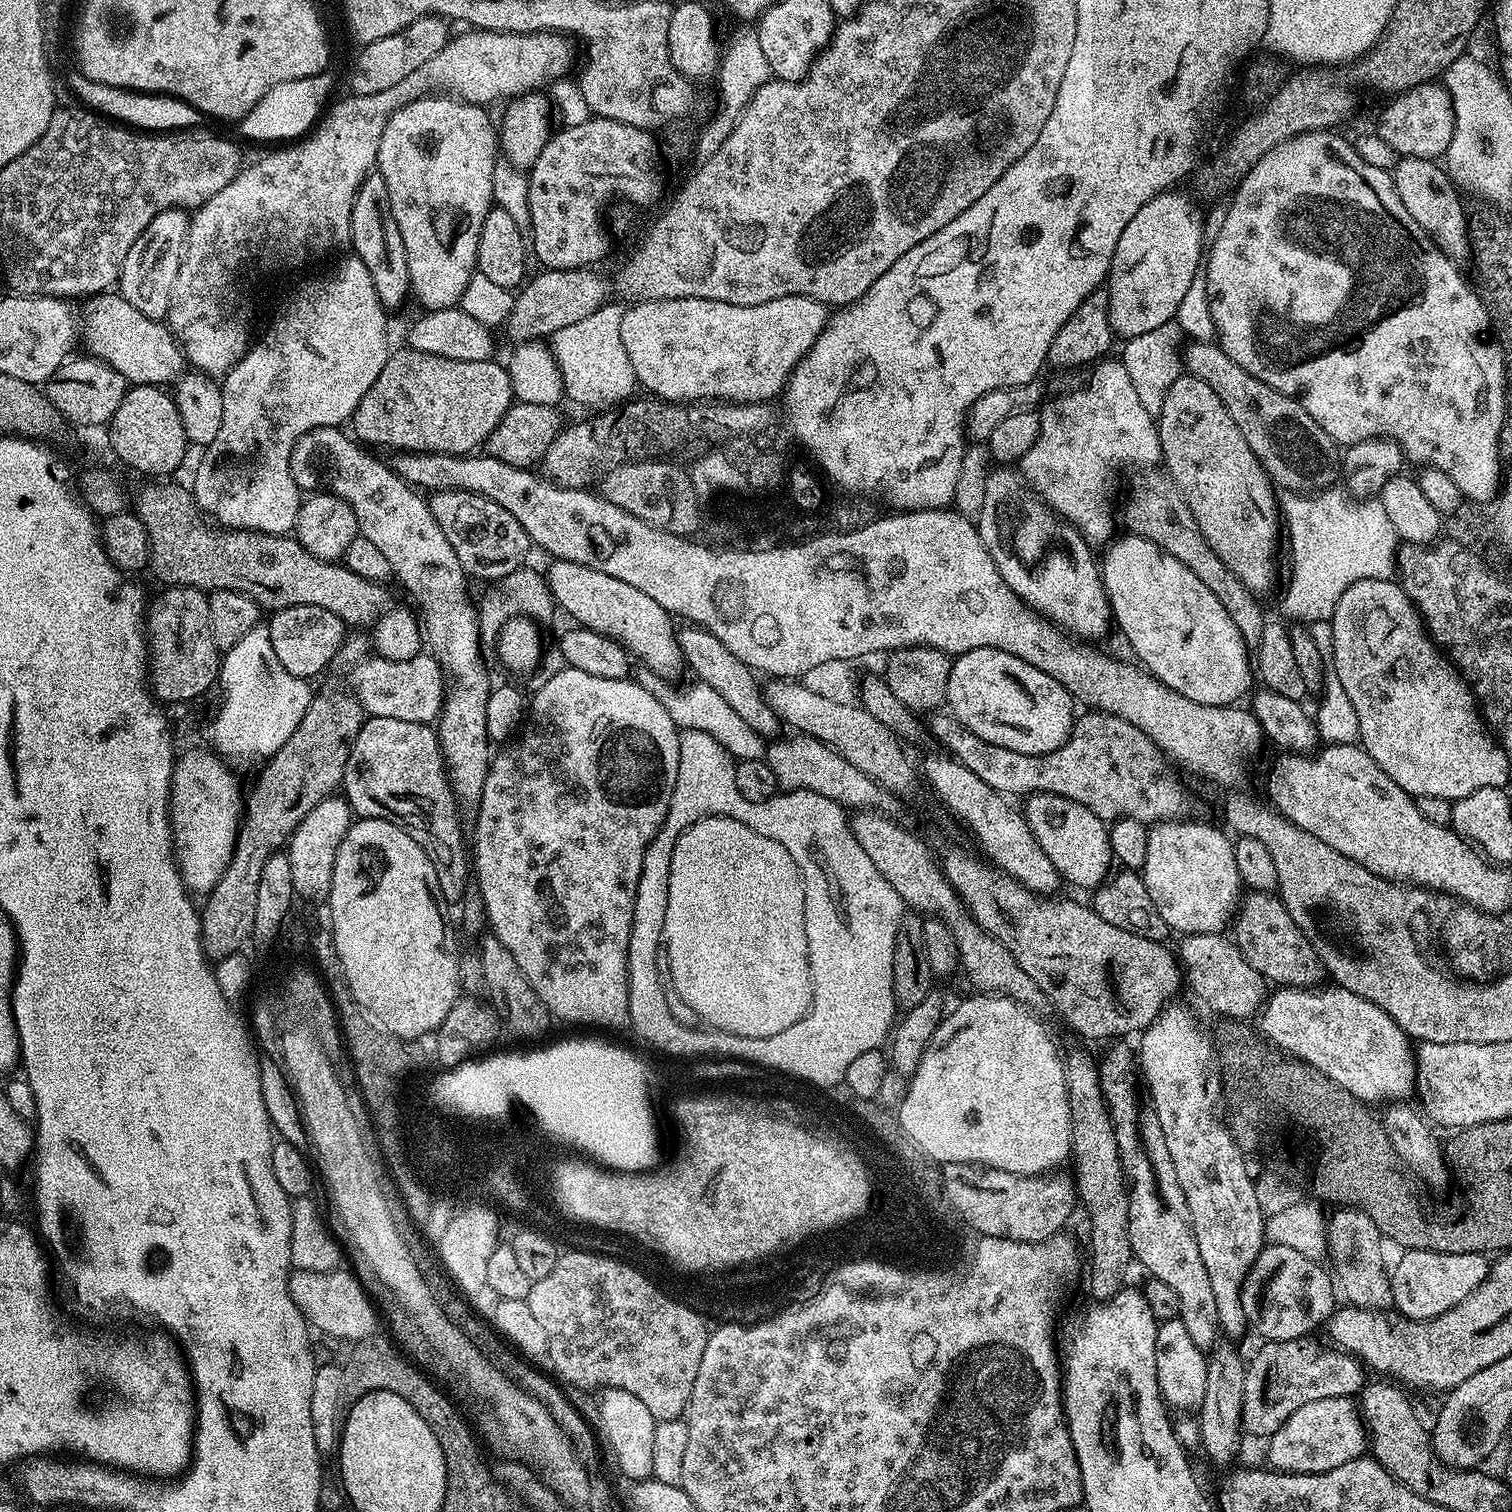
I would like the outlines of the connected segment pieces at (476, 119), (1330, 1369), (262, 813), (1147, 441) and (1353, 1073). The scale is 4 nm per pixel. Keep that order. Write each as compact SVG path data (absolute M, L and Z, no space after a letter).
M429 94L402 106L386 122L386 130L382 130L382 142L378 146L378 174L383 177L390 190L391 206L394 210L394 220L398 222L398 230L402 234L402 242L406 246L406 258L410 266L411 289L418 292L419 298L424 302L424 308L435 310L437 308L454 308L459 305L462 294L473 283L472 272L477 271L476 259L478 246L482 234L482 224L486 222L486 214L494 207L492 195L494 194L494 170L498 163L496 157L496 140L498 144L498 128L492 125L492 120L487 116L485 109L479 104L467 104L464 100L457 100L447 94Z
M1312 1338L1299 1340L1269 1340L1261 1343L1260 1349L1247 1361L1244 1370L1244 1401L1240 1410L1240 1422L1245 1433L1267 1438L1278 1430L1298 1406L1306 1406L1306 1402L1318 1402L1318 1398L1353 1397L1359 1393L1366 1382L1365 1369L1356 1357L1348 1352L1341 1352L1327 1343L1315 1344Z
M347 687L324 688L313 695L306 714L302 714L302 722L286 738L286 742L273 756L267 757L264 769L252 788L252 793L247 793L242 804L242 819L240 829L236 835L234 854L222 874L222 878L214 885L212 891L207 893L208 900L202 904L200 912L200 934L204 938L204 954L209 961L215 962L231 957L245 943L252 938L254 926L254 909L258 906L258 881L262 879L262 866L266 866L266 858L283 849L287 845L288 837L292 831L322 802L327 796L333 795L343 785L346 774L346 762L350 758L350 750L354 746L354 738L358 738L358 730L362 730L366 713L356 697Z
M1104 358L1091 369L1088 381L1073 392L1064 392L1047 401L1039 409L1040 429L1038 438L1030 450L1018 461L1020 474L1036 489L1037 493L1048 504L1057 516L1084 535L1089 545L1104 546L1113 539L1118 520L1112 517L1112 487L1116 484L1116 471L1120 468L1120 460L1132 466L1156 466L1161 463L1160 435L1156 429L1153 413L1142 406L1138 399L1138 390L1134 390L1134 382L1130 382L1130 374L1126 372L1123 359Z
M1280 986L1275 989L1276 993L1269 995L1265 999L1262 1007L1258 1012L1258 1032L1267 1043L1273 1048L1289 1055L1294 1060L1301 1060L1310 1066L1314 1066L1322 1074L1326 1074L1334 1082L1338 1082L1338 1086L1345 1087L1356 1099L1365 1102L1373 1102L1372 1100L1380 1100L1379 1102L1400 1102L1405 1099L1404 1096L1412 1088L1412 1077L1414 1074L1414 1048L1410 1043L1410 1038L1401 1030L1398 1025L1384 1010L1378 1006L1374 1006L1374 1002L1370 1002L1366 998L1362 998L1358 994L1354 994L1350 990L1339 986L1331 986L1332 988L1324 989L1324 986L1309 986L1306 988L1290 988Z

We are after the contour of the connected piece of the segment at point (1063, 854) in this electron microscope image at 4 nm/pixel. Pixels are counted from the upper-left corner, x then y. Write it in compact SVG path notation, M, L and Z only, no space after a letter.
M1034 792L1023 801L1022 811L1030 834L1034 834L1038 846L1042 846L1042 854L1054 862L1054 870L1065 885L1095 890L1108 879L1114 868L1108 841L1109 825L1098 818L1094 810L1065 796Z

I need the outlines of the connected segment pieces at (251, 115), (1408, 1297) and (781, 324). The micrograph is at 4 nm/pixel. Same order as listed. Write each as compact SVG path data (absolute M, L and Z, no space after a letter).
M325 70L274 86L238 121L241 134L248 140L295 142L313 131L333 99L332 91L336 88L336 80L330 73L331 71Z
M1414 1249L1412 1251L1405 1251L1404 1257L1397 1262L1396 1265L1391 1265L1390 1275L1392 1277L1392 1304L1394 1305L1395 1311L1399 1312L1401 1316L1408 1317L1409 1320L1429 1320L1434 1318L1438 1314L1442 1314L1446 1310L1450 1310L1454 1306L1458 1306L1458 1302L1462 1301L1473 1289L1475 1289L1488 1274L1490 1267L1490 1260L1487 1255L1474 1252L1474 1253L1436 1253L1430 1250Z
M787 296L762 306L734 306L706 298L646 300L625 307L622 341L633 363L636 383L665 402L772 402L783 393L788 377L828 325L829 309L809 296Z

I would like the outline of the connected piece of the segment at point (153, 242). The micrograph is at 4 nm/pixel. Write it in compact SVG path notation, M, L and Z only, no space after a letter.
M171 208L154 218L146 230L134 242L130 254L120 271L118 281L119 295L123 296L130 306L142 310L146 318L163 321L170 310L170 298L174 282L178 278L180 263L184 257L184 247L188 244L188 226L190 216L183 208Z

